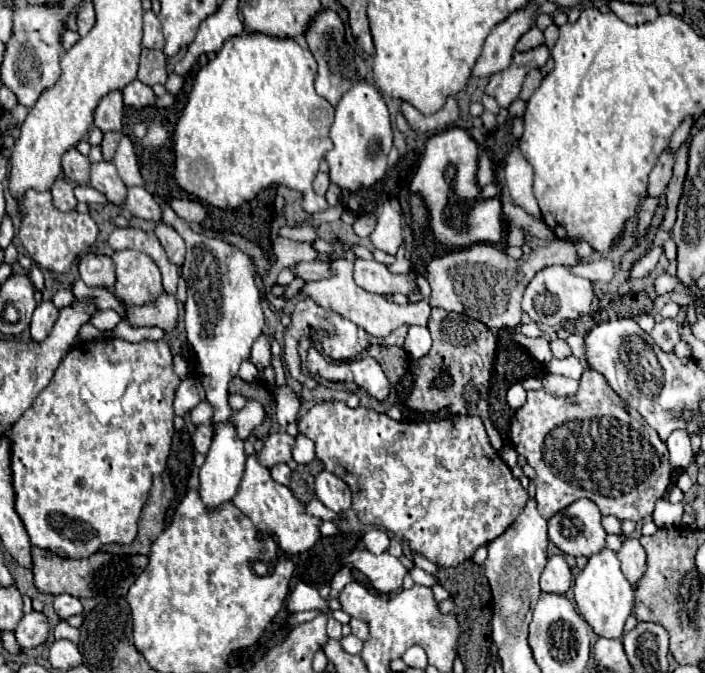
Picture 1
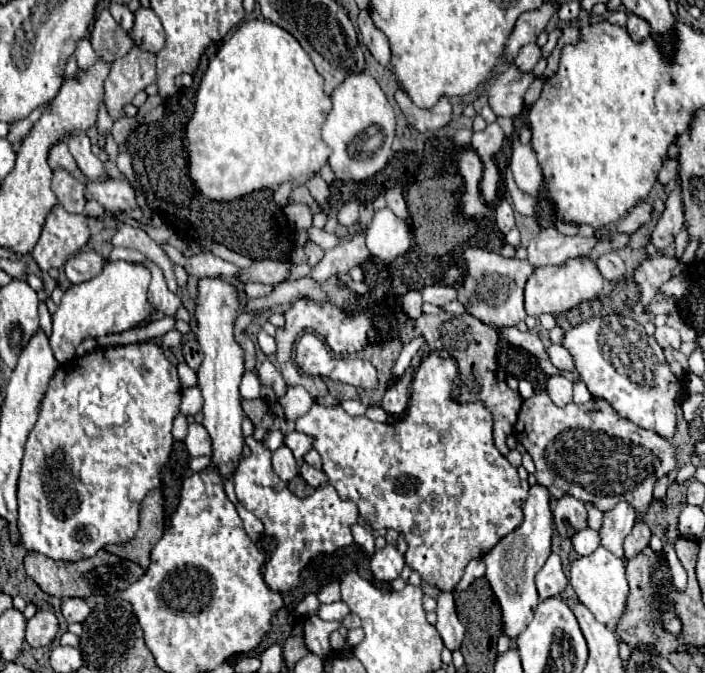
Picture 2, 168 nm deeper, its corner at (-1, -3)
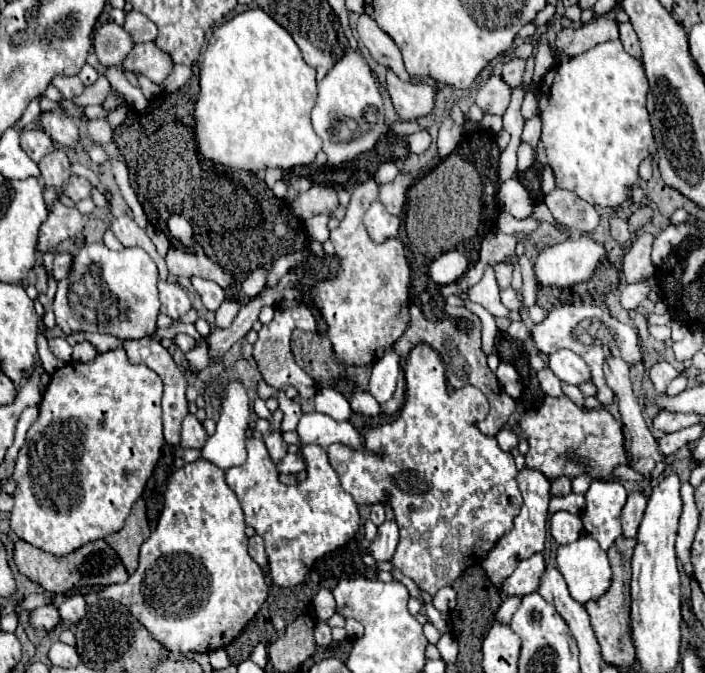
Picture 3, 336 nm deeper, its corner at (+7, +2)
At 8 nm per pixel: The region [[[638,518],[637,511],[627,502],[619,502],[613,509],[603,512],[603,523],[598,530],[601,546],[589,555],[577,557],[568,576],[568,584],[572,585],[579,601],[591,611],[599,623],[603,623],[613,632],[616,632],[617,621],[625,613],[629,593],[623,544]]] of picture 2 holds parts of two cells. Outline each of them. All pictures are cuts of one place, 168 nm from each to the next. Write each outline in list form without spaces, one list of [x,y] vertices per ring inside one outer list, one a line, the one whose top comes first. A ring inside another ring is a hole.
[[[619,502],[613,509],[603,512],[603,523],[598,530],[601,546],[616,557],[624,558],[625,537],[629,535],[638,518],[637,511],[627,502]]]
[[[599,546],[593,553],[577,557],[571,565],[568,584],[572,585],[579,601],[591,611],[599,623],[616,632],[617,621],[625,613],[629,586],[626,579],[626,560],[616,557],[605,547]]]

